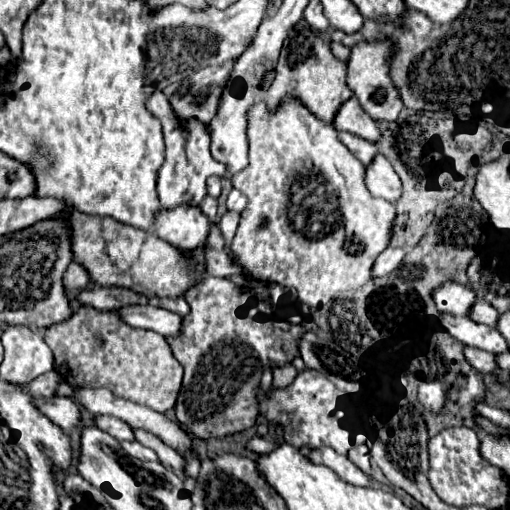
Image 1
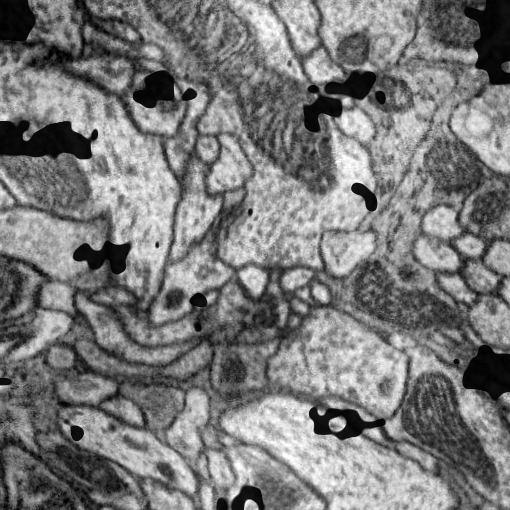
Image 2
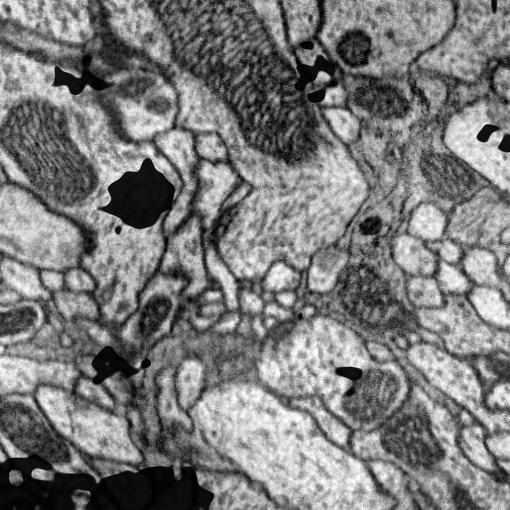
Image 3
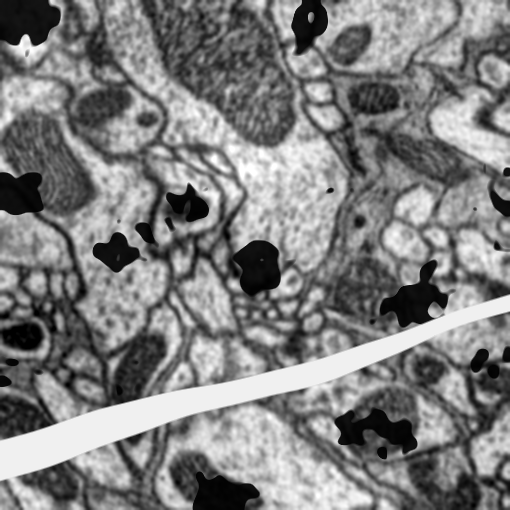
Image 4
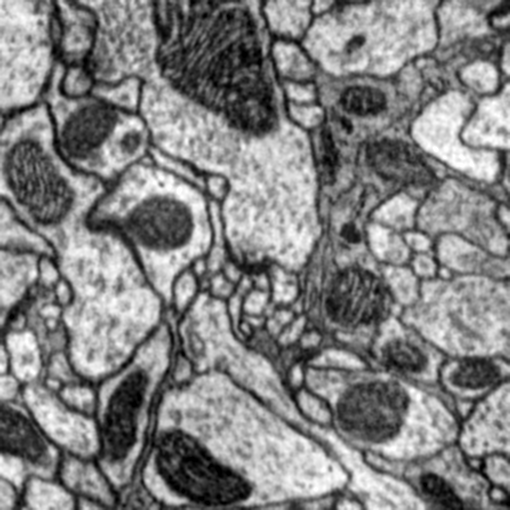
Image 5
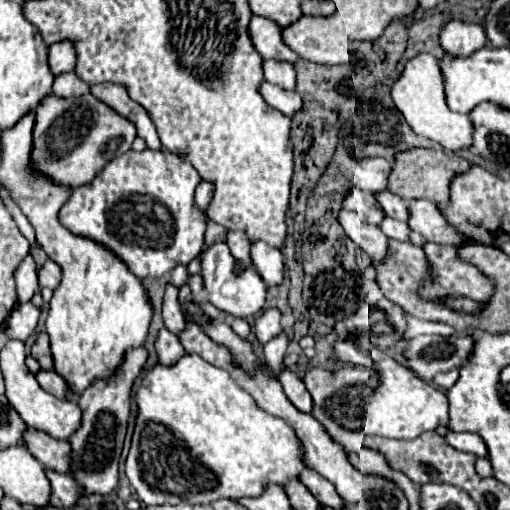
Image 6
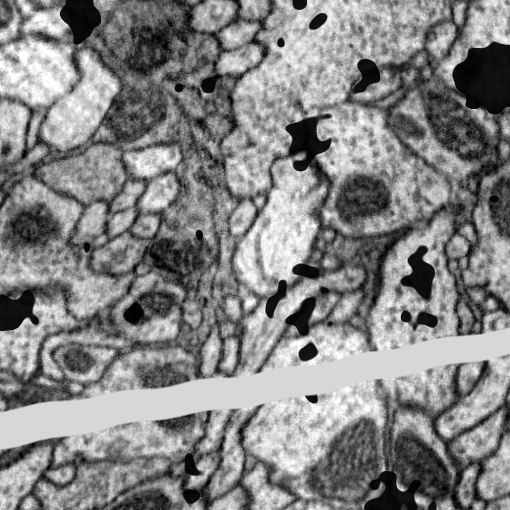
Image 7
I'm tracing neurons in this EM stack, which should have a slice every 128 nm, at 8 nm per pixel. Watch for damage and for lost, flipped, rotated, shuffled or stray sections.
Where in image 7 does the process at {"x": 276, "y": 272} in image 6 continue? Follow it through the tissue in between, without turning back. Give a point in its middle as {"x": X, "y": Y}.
{"x": 241, "y": 217}

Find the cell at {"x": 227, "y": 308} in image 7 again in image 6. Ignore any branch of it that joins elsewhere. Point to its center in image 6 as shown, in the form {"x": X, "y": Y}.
{"x": 269, "y": 326}

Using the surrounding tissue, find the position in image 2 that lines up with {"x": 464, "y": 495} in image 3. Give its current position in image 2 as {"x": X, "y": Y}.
{"x": 489, "y": 478}

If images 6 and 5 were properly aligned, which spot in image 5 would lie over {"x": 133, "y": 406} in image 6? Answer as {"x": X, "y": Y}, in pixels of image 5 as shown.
{"x": 145, "y": 414}

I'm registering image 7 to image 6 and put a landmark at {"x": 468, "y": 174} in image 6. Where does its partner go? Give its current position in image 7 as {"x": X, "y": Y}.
{"x": 31, "y": 187}

